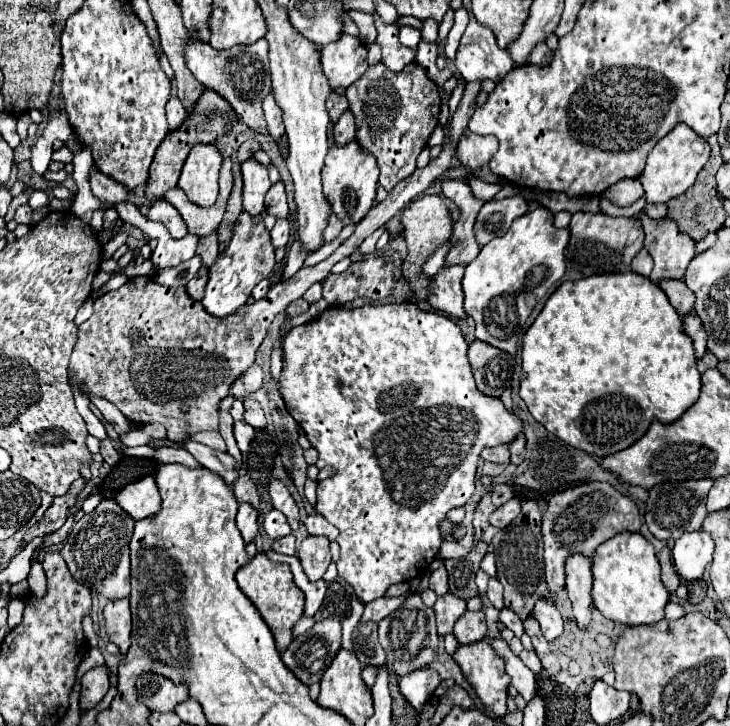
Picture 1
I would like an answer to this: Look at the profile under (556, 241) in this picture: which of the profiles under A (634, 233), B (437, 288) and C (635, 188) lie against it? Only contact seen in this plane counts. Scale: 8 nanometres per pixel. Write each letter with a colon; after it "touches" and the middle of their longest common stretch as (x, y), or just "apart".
A: touches (567, 245)
B: touches (463, 291)
C: apart

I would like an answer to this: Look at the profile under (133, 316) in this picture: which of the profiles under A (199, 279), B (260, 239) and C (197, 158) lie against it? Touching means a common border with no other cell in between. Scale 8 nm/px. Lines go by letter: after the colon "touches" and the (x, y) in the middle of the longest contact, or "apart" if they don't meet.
A: touches (190, 295)
B: touches (218, 316)
C: apart

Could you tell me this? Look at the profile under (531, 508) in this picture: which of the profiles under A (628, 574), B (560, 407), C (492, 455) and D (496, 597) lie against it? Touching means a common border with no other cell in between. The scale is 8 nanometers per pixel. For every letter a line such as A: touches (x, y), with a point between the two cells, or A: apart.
A: apart
B: apart
C: apart
D: touches (503, 590)

